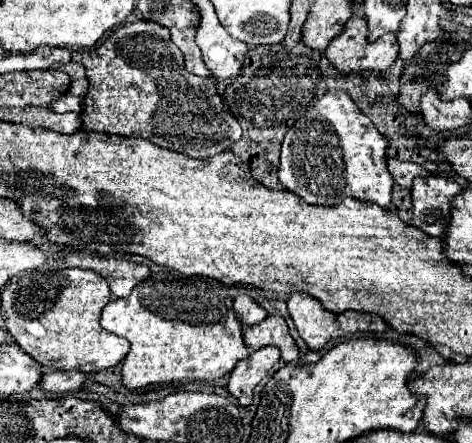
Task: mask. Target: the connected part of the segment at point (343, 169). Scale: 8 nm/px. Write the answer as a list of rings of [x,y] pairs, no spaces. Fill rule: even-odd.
[[[330,91],[320,97],[286,133],[282,141],[278,181],[292,193],[296,193],[302,201],[312,205],[338,205],[346,197],[374,201],[378,205],[386,205],[392,199],[392,175],[388,173],[388,147],[390,139],[382,135],[374,123],[354,105],[348,93]]]

